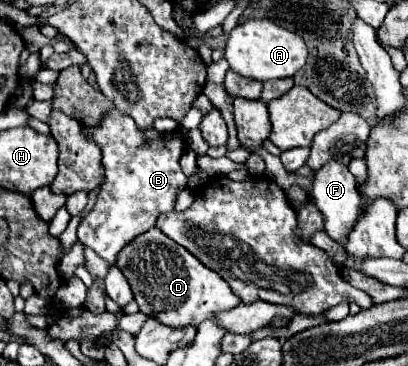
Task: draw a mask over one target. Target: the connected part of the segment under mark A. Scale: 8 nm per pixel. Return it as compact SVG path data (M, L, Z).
M247 20L231 30L225 44L225 60L235 74L267 82L275 78L295 76L295 72L301 70L307 60L307 46L301 36L277 26L271 20Z

